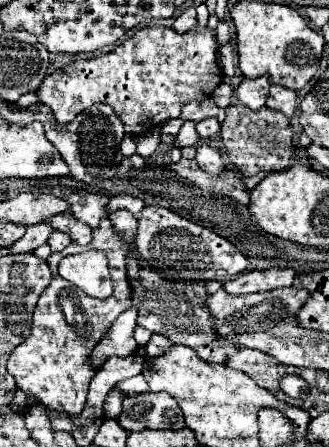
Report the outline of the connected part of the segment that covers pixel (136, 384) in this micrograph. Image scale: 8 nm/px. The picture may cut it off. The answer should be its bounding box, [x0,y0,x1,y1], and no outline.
[114,375,148,395]

